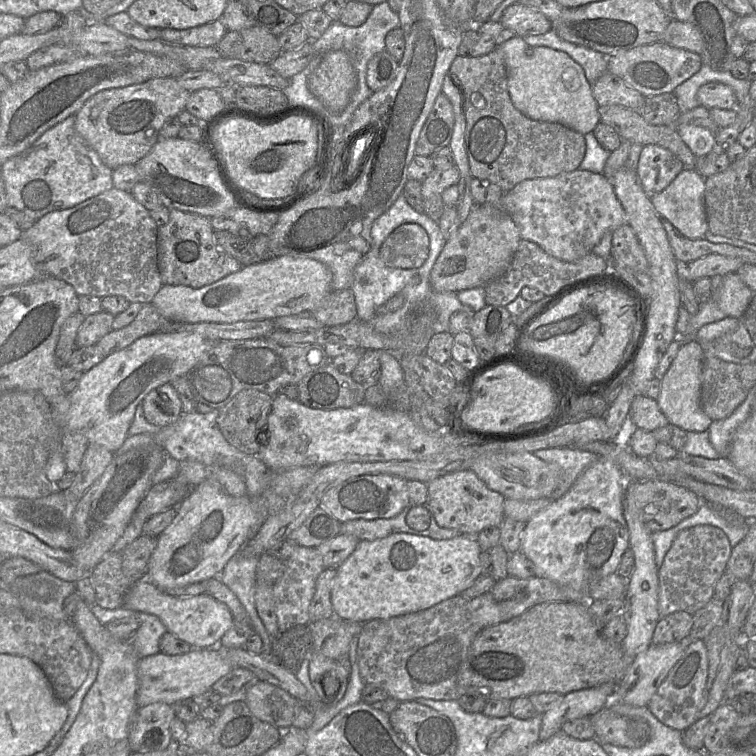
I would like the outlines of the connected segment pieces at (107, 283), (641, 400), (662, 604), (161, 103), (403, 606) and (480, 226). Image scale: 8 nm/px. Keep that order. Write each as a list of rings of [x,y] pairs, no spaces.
[[[115,187],[92,197],[72,208],[56,210],[38,219],[35,224],[23,231],[22,237],[34,249],[34,261],[37,268],[46,276],[53,276],[70,284],[78,295],[93,295],[99,298],[106,296],[122,296],[130,303],[152,303],[153,298],[163,283],[158,268],[158,227],[150,212],[133,197],[131,192],[125,192]]]
[[[646,395],[635,396],[629,412],[628,429],[641,428],[652,432],[668,424],[669,421],[656,400]]]
[[[696,525],[678,532],[665,555],[663,564],[658,568],[658,610],[661,618],[677,611],[685,611],[694,615],[703,608],[714,597],[715,586],[726,571],[732,548],[727,534],[713,525]]]
[[[177,77],[153,78],[140,84],[104,90],[89,99],[76,114],[75,130],[112,170],[125,164],[136,165],[159,141],[164,125],[186,109],[190,94],[179,85]]]
[[[409,533],[364,540],[338,567],[332,583],[335,617],[356,623],[388,619],[426,610],[459,595],[482,573],[481,549],[475,536],[435,540]]]
[[[475,205],[467,219],[447,240],[430,273],[436,292],[458,293],[485,287],[508,269],[521,240],[519,229],[501,206]]]

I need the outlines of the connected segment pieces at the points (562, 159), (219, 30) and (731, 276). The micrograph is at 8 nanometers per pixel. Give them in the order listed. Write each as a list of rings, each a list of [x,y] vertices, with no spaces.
[[[497,47],[479,57],[458,55],[449,72],[460,82],[463,93],[464,144],[473,177],[489,181],[508,192],[527,179],[555,177],[579,169],[586,152],[584,135],[559,123],[532,120],[513,105],[507,87],[504,57]]]
[[[222,18],[187,29],[161,29],[160,39],[166,42],[189,46],[217,47],[219,41],[227,32]]]
[[[729,273],[723,276],[718,306],[727,317],[741,319],[753,295],[737,273]]]

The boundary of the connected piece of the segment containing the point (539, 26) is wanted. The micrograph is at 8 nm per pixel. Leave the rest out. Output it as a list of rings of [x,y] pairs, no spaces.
[[[517,2],[504,10],[500,22],[520,37],[540,35],[552,29],[552,22],[543,13]]]

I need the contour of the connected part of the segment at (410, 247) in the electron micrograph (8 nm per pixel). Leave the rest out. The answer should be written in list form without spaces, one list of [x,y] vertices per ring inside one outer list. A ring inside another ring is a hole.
[[[405,223],[394,229],[380,248],[380,258],[389,267],[415,269],[428,258],[429,236],[416,223]]]

